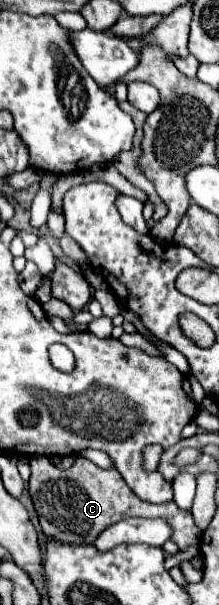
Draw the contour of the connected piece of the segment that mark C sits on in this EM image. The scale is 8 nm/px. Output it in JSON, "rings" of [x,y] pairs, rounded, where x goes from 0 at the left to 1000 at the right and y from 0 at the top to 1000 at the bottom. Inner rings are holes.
{"rings":[[[137,754],[146,787],[128,810],[155,830],[155,840],[183,853],[183,869],[210,886],[237,886],[301,899],[393,899],[429,896],[457,879],[566,856],[758,856],[785,873],[785,893],[822,909],[913,896],[913,876],[895,873],[868,843],[822,843],[795,830],[767,833],[676,833],[639,826],[566,797],[530,774],[447,774],[393,757],[356,757],[329,774],[283,777],[237,770],[210,754]]]}

